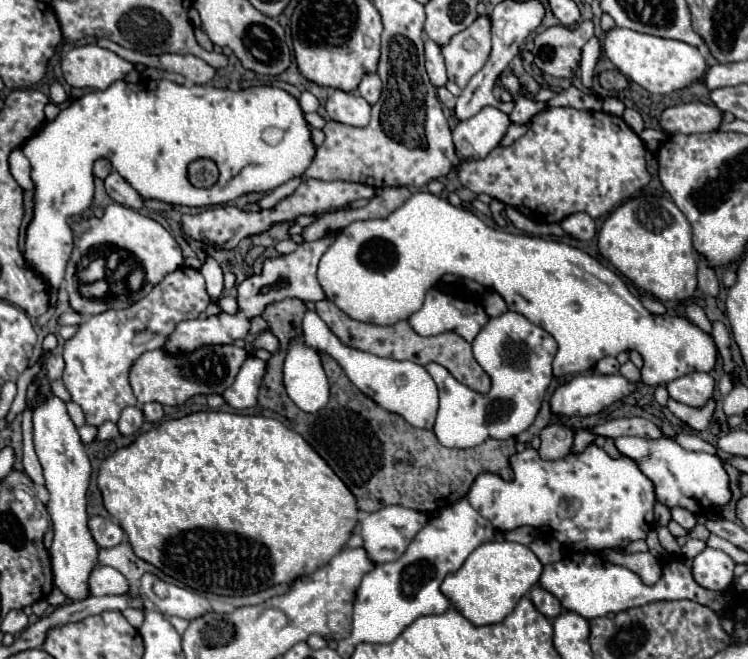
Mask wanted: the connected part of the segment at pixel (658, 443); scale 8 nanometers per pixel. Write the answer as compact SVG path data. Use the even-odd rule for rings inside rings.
M619 436L613 442L617 450L623 456L631 458L639 466L639 470L653 482L657 502L669 508L683 506L691 510L693 514L699 515L702 514L701 512L711 512L711 508L723 506L731 500L727 472L723 468L721 458L713 454L689 452L681 448L675 440L665 438L665 436L657 440L647 440L647 438L637 438L637 436Z

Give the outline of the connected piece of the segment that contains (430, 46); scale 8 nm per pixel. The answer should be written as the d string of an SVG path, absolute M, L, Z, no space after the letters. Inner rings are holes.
M433 40L425 42L425 68L427 68L427 74L435 88L447 84L443 54L441 54L441 48L437 44L433 44Z

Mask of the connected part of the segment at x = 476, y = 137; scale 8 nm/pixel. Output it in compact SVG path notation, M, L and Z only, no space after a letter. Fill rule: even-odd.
M483 108L473 118L459 122L453 130L455 154L459 160L485 158L509 128L509 116L499 108Z

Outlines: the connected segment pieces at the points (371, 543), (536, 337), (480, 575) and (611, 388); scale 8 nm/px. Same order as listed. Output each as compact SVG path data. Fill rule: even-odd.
M385 506L369 516L365 516L359 524L361 528L361 536L363 536L363 548L369 552L369 558L375 564L383 564L383 562L393 562L397 560L405 548L409 546L409 542L417 536L417 532L429 522L429 516L425 512L417 512L405 506Z
M505 312L501 318L489 318L489 322L473 340L475 360L491 378L489 394L477 394L469 390L465 384L457 382L441 364L427 364L425 370L439 388L439 412L433 426L437 440L447 448L473 448L483 444L487 438L507 440L525 432L533 424L543 396L551 384L551 362L555 352L557 342L549 332L531 324L517 312Z
M507 540L485 542L465 560L465 564L455 574L445 578L443 592L449 596L453 606L475 626L497 624L507 614L511 614L519 598L539 582L541 572L543 564L527 546Z
M577 374L555 388L549 408L557 416L593 416L633 392L633 384L617 374Z

